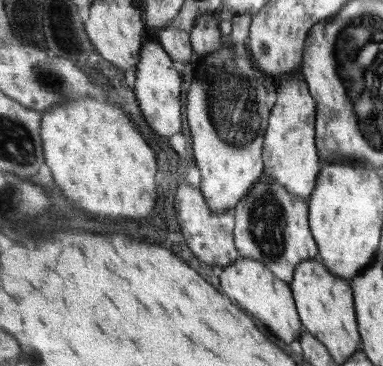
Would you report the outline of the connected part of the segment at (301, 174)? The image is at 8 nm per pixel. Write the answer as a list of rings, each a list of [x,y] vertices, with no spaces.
[[[287,79],[277,89],[277,102],[270,109],[264,136],[262,158],[264,175],[281,184],[293,197],[308,202],[320,172],[320,157],[316,148],[316,104],[309,95],[304,79]]]

